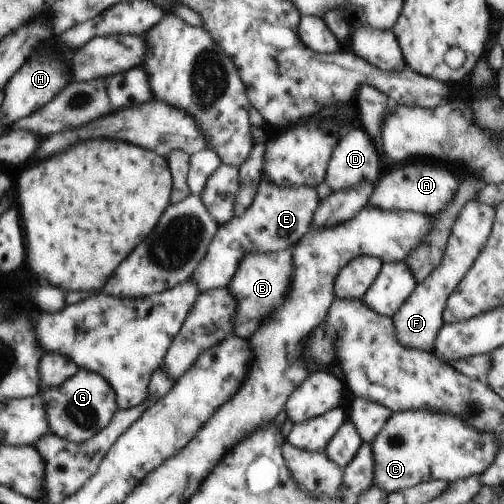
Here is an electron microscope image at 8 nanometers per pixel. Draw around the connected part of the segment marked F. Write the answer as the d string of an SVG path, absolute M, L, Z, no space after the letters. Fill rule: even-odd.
M476 199L467 202L461 208L457 219L452 225L441 263L430 273L428 278L416 285L414 292L392 317L396 340L404 348L433 352L438 331L445 323L443 321L443 312L446 308L447 300L452 292L455 291L456 286L466 276L466 273L470 270L476 258L478 258L480 251L487 243L494 219L495 208Z

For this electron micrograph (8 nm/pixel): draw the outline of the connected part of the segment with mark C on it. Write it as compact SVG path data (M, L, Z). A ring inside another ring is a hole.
M423 409L392 413L383 430L371 444L374 484L390 494L428 481L451 483L470 475L480 475L494 462L500 448L502 447L499 446L499 441L495 440L495 435L470 428L463 420L451 413Z

